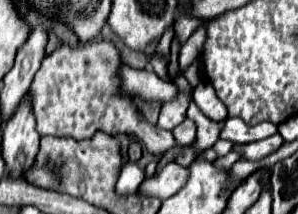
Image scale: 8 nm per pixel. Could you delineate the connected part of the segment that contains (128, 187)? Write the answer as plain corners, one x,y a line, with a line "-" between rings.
128,162
120,173
121,175
119,175
119,179
117,179
115,193
117,193
119,197
125,197
125,195
137,191
137,187
139,187
141,181
143,181
145,169
138,166
136,163

